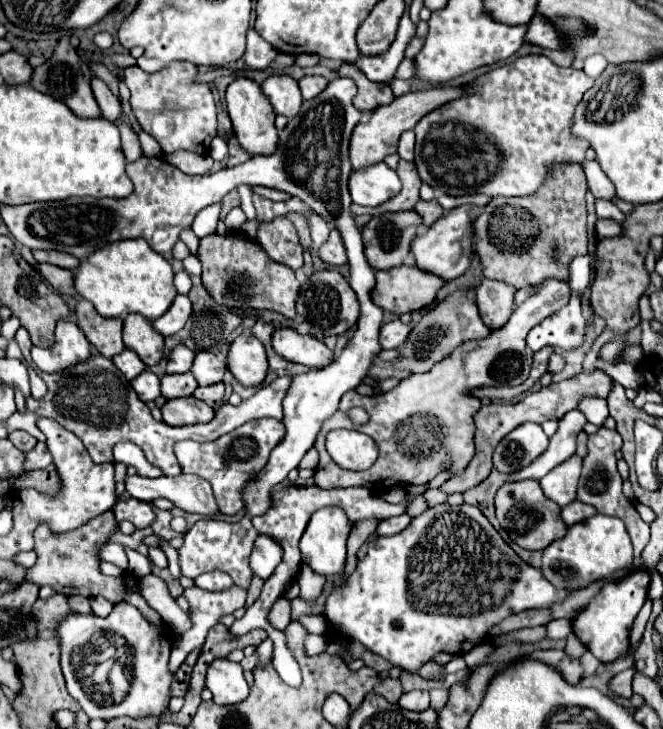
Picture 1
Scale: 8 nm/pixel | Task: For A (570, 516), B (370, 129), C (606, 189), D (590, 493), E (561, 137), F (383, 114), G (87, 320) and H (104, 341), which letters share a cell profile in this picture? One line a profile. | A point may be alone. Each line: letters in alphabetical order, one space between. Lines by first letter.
A
B F
C
D
E
G H

